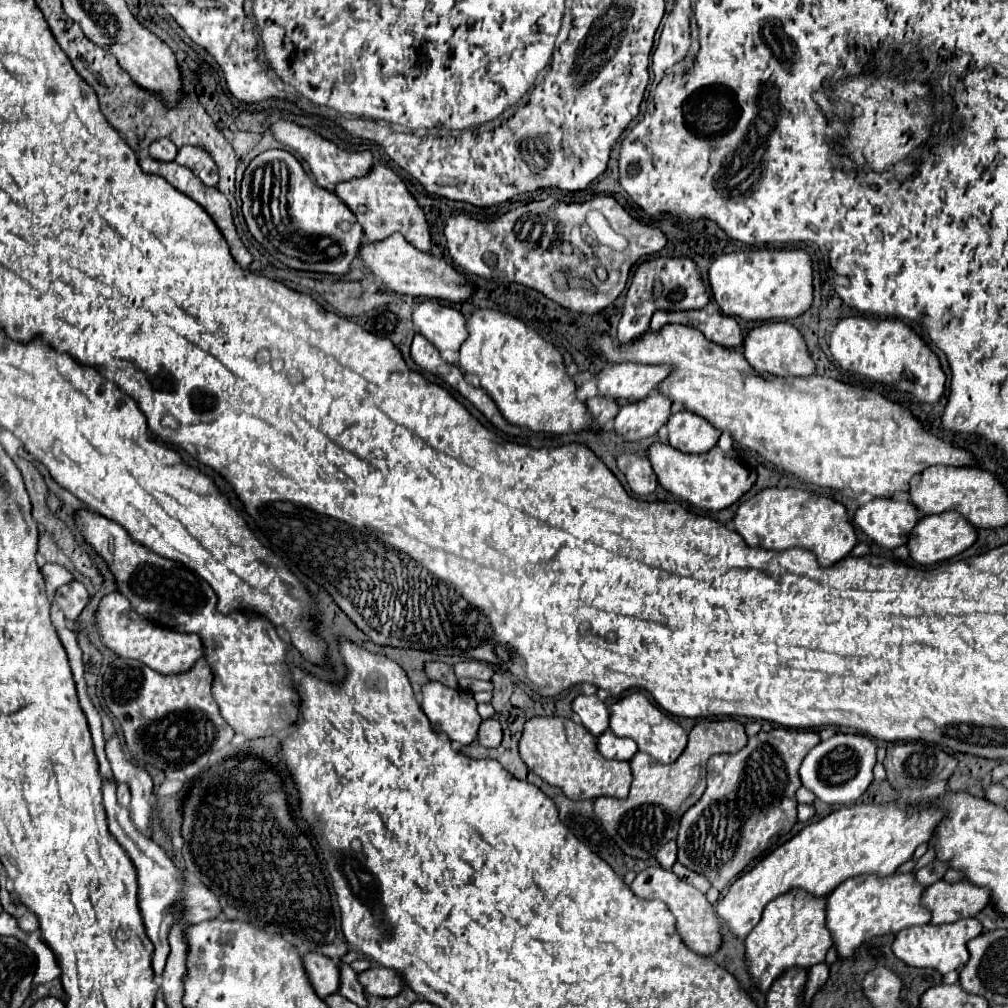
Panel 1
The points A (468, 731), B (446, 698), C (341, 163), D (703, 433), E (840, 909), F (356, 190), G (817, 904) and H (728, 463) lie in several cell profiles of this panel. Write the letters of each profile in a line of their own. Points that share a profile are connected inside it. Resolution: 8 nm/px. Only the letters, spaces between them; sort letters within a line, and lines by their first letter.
A B
C
D
E
F
G
H

